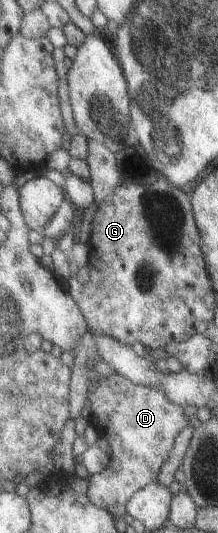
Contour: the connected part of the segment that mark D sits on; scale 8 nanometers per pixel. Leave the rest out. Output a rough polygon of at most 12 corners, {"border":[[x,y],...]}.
{"border":[[117,372],[91,386],[112,457],[91,502],[123,517],[188,418]]}

